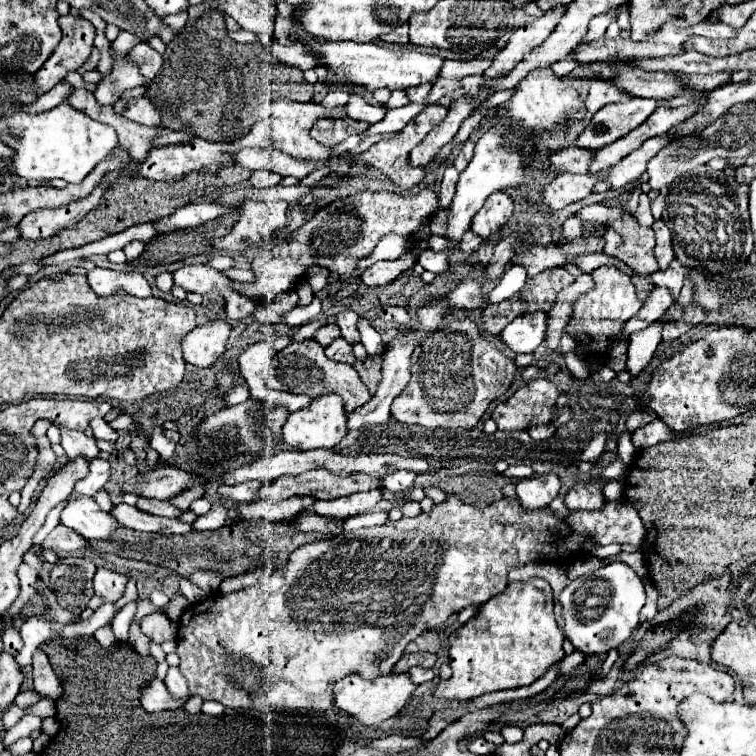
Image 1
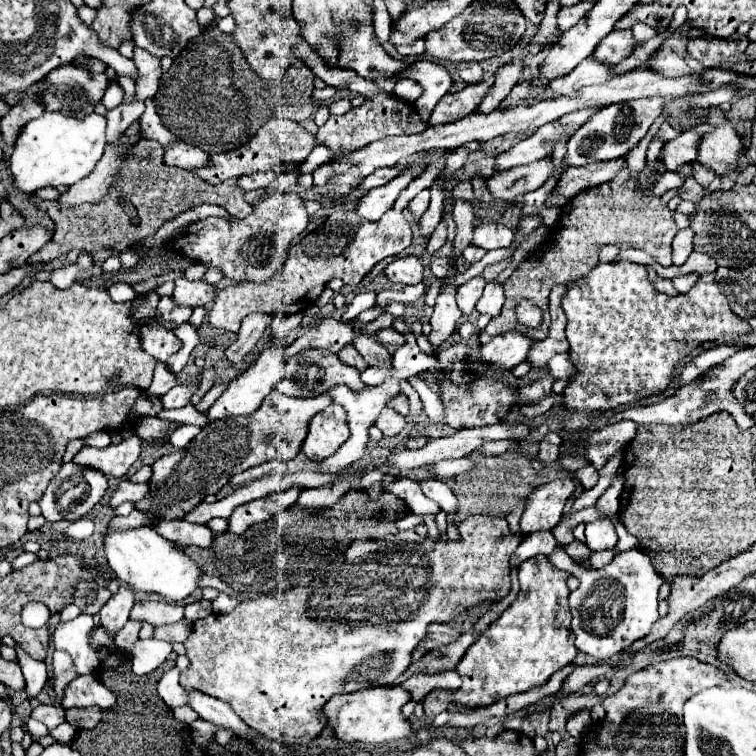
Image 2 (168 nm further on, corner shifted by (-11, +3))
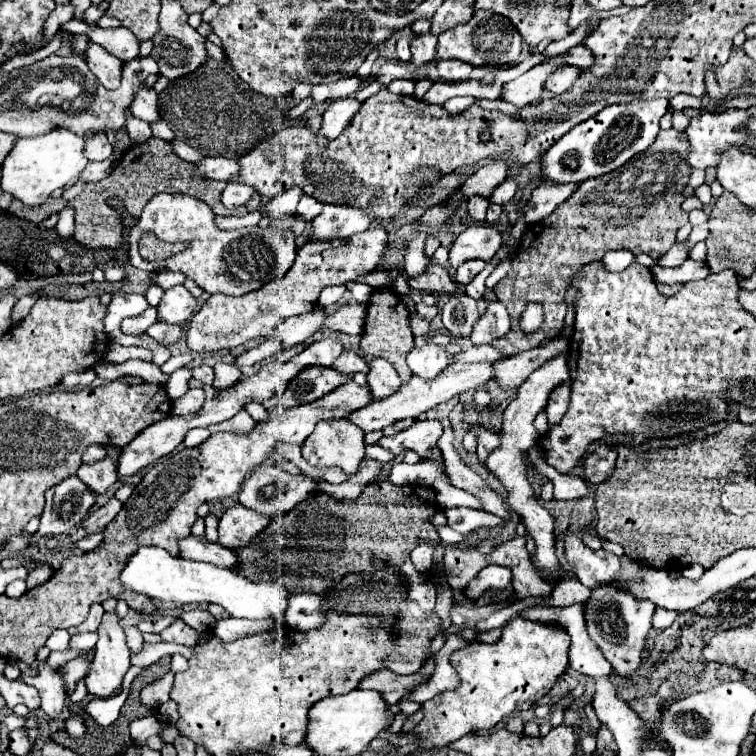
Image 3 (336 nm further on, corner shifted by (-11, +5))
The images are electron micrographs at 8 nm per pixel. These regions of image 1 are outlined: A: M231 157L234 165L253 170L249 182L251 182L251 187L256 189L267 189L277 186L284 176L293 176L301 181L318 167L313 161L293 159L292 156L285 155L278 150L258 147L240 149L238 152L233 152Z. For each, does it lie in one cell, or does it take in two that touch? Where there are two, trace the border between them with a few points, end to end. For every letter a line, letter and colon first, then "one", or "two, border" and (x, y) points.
A: two, border (253, 171), (259, 168), (266, 168), (282, 176)

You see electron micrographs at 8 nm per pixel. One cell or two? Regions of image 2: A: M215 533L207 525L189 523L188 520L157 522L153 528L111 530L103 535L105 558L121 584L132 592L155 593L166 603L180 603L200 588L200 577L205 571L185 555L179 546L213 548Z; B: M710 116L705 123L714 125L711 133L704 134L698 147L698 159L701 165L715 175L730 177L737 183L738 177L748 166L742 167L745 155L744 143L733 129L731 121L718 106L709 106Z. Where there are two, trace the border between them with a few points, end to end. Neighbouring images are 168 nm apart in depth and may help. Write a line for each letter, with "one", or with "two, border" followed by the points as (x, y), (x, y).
A: two, border (152, 528), (165, 538), (178, 546)
B: one

